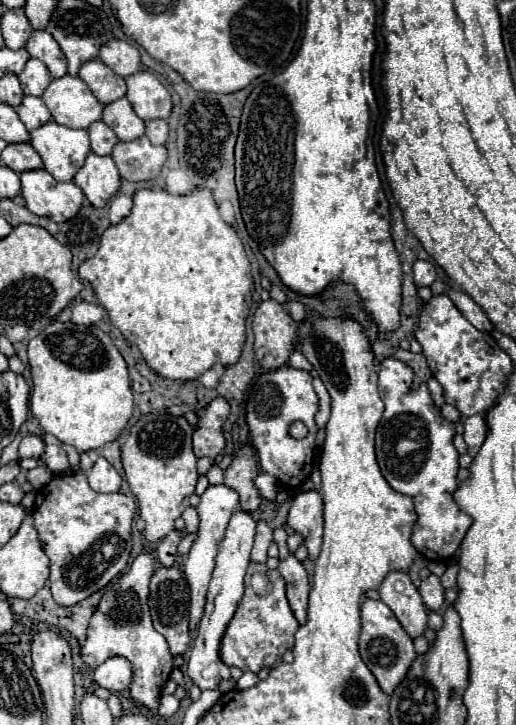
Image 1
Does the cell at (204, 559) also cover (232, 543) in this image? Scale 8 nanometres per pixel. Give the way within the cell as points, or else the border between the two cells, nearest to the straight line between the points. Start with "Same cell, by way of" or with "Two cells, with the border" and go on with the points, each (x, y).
Two cells, with the border (197, 629), (201, 616), (204, 616), (205, 600), (207, 599), (220, 541), (224, 538), (232, 515), (239, 508)

